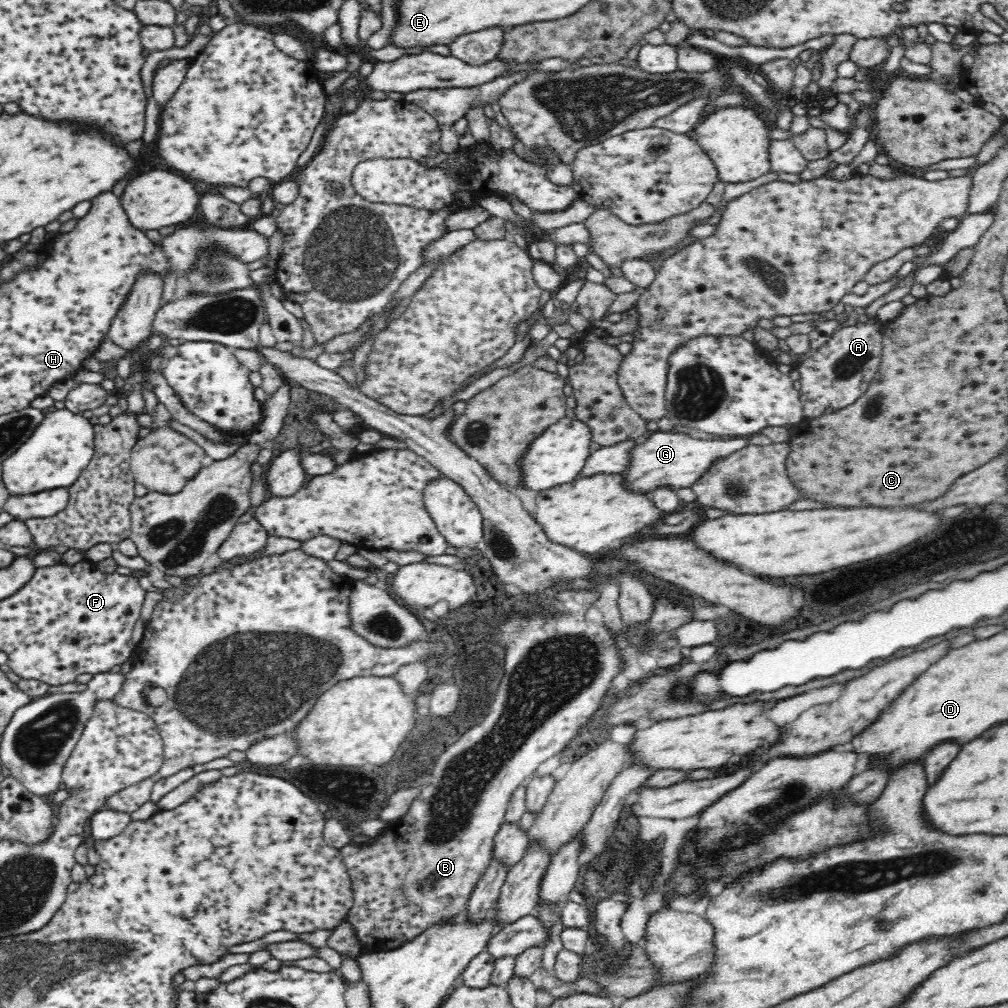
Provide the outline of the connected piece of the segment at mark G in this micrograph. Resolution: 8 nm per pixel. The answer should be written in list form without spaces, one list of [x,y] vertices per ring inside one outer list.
[[[658,430],[655,433],[652,432],[630,448],[628,452],[630,464],[622,472],[624,487],[628,491],[644,495],[650,495],[650,492],[660,487],[668,487],[675,491],[690,488],[712,466],[716,458],[724,458],[748,445],[750,445],[748,437],[704,440],[692,438],[688,431]]]

